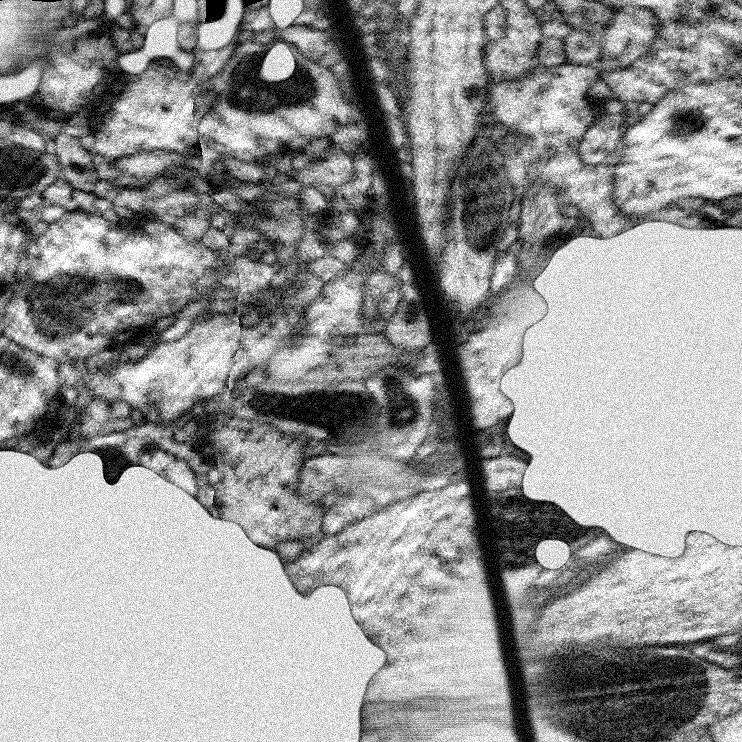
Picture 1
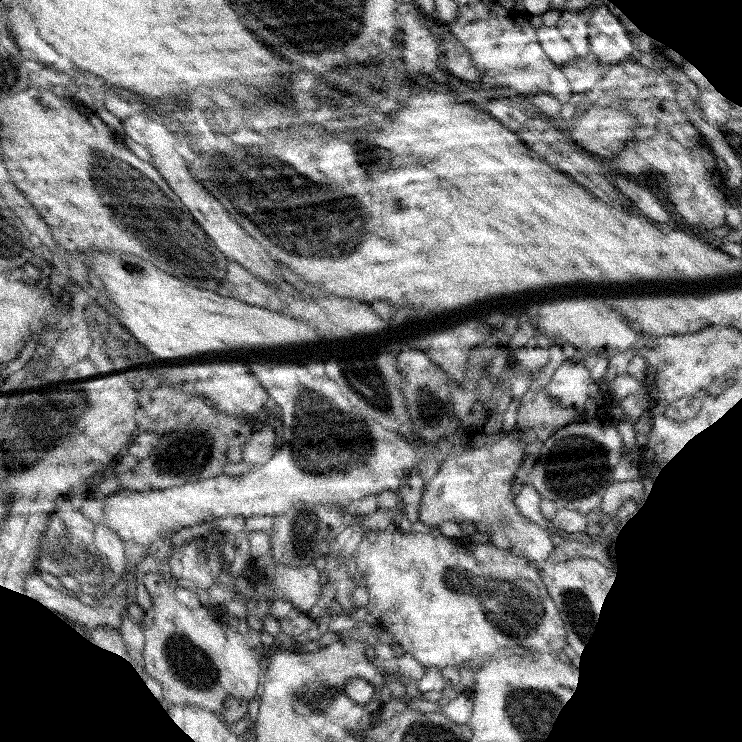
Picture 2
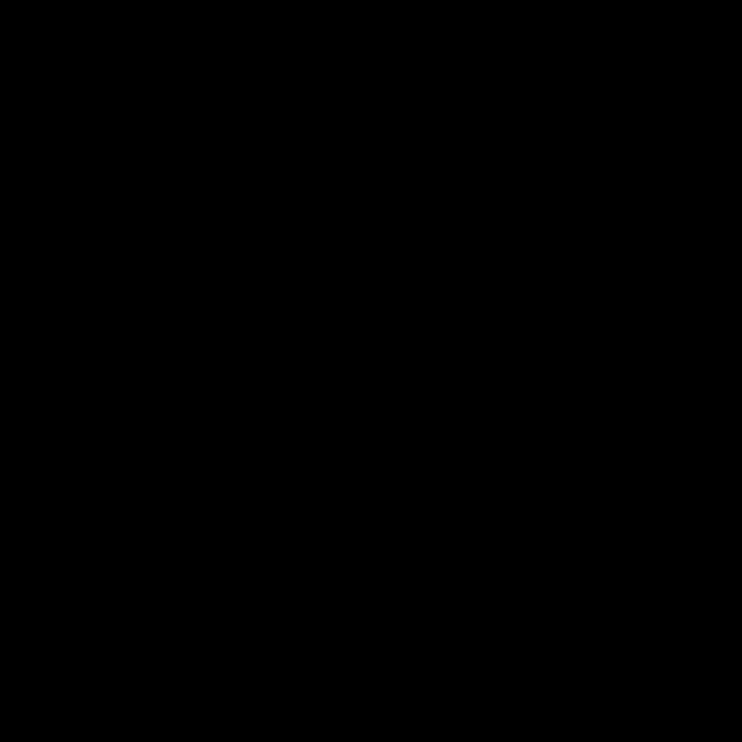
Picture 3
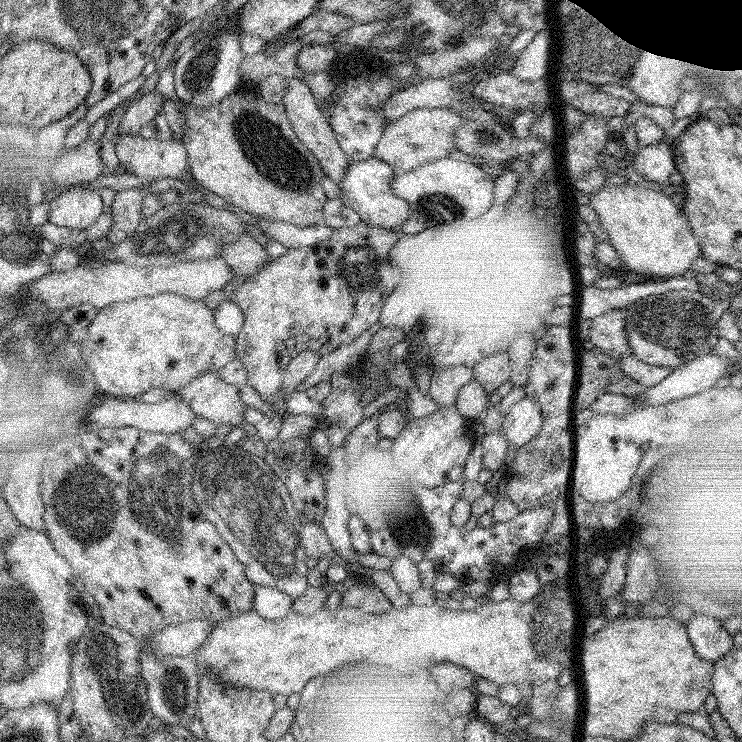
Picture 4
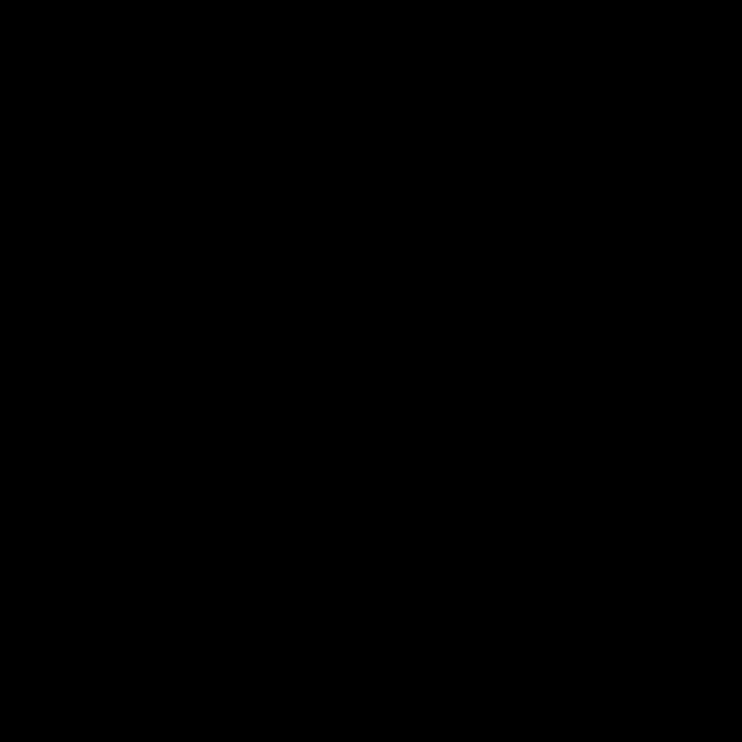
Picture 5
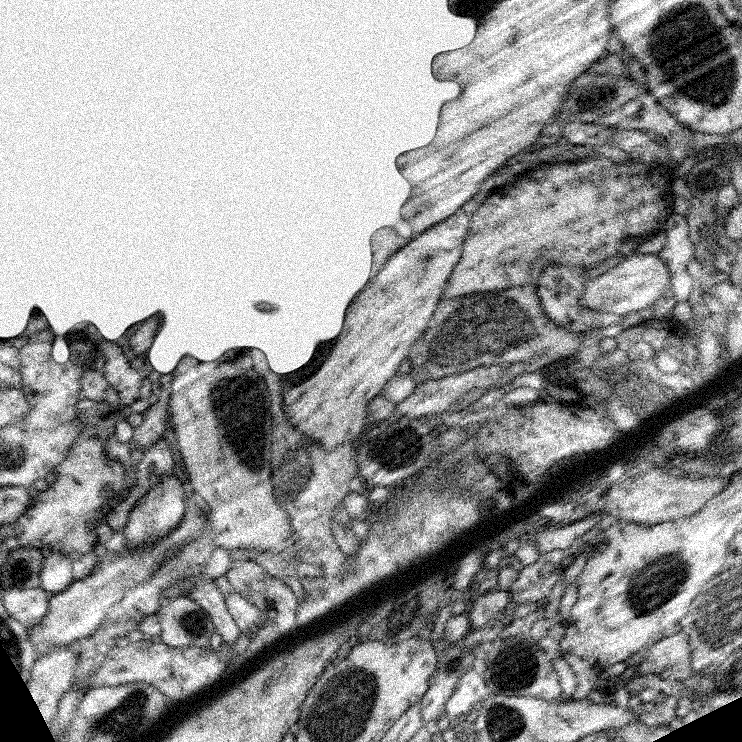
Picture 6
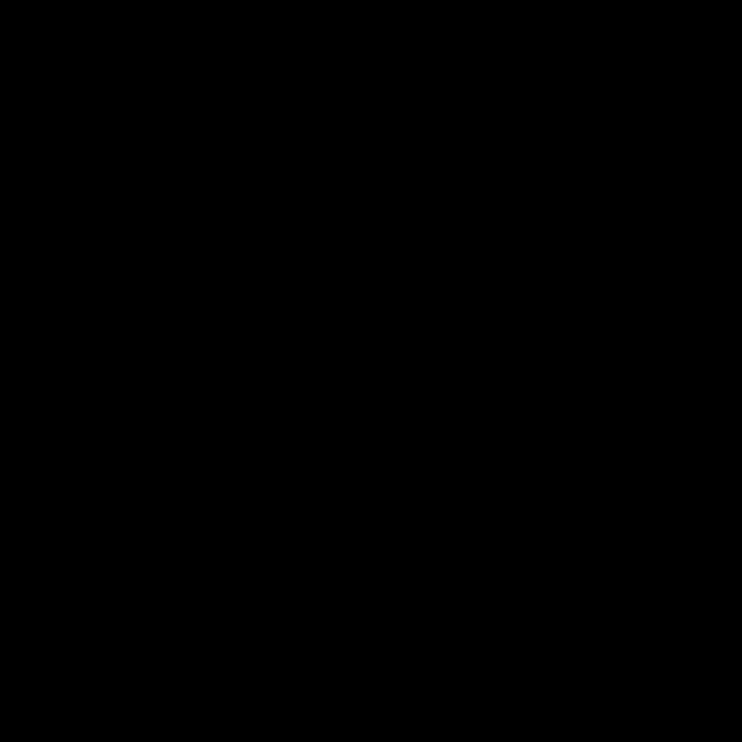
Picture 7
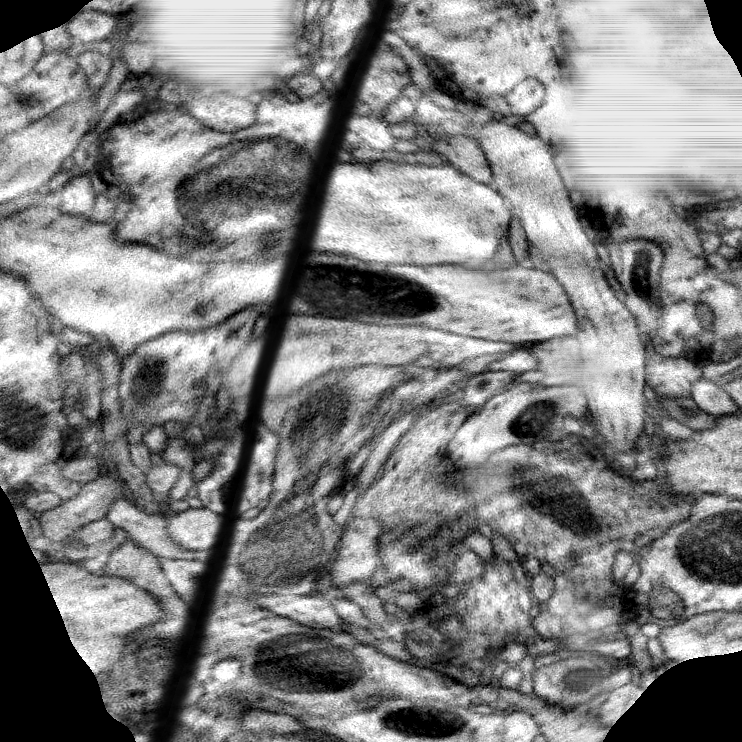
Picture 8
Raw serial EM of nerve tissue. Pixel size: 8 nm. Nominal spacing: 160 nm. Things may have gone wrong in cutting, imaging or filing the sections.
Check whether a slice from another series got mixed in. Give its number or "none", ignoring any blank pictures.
4

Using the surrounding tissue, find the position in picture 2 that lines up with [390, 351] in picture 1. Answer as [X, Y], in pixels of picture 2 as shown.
[295, 404]

